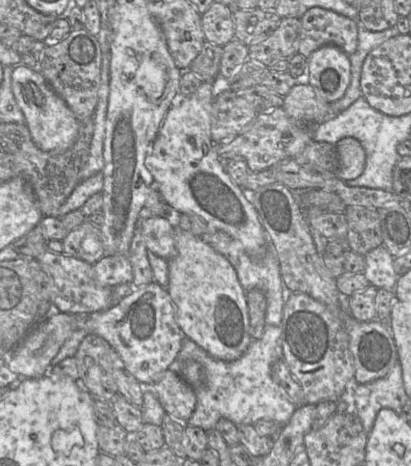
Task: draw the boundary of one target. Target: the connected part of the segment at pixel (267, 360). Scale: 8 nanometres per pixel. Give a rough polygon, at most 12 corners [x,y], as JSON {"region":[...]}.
{"region":[[266,324],[243,356],[212,357],[183,337],[203,384],[187,424],[287,424],[297,406],[272,378],[281,326]]}

